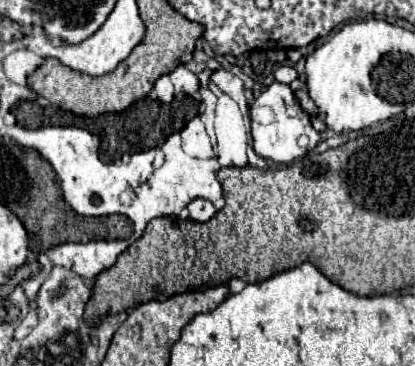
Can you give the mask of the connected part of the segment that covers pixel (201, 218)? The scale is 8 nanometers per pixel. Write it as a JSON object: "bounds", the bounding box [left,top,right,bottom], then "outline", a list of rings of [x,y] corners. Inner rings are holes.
{"bounds":[188,198,216,222],"outline":[[[196,198],[194,202],[188,204],[188,210],[190,210],[190,218],[196,220],[196,222],[208,222],[214,214],[216,214],[216,208],[212,202],[206,202],[202,198]]]}

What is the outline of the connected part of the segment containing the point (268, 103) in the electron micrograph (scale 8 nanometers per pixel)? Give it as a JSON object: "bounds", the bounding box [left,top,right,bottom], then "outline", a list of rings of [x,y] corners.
{"bounds":[250,82,322,164],"outline":[[[272,82],[250,106],[250,118],[252,118],[254,152],[278,164],[290,164],[292,160],[302,158],[308,150],[312,150],[322,140],[320,134],[312,128],[310,116],[302,110],[288,84]]]}

